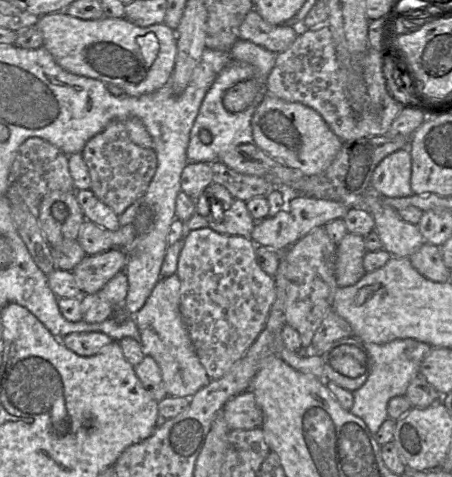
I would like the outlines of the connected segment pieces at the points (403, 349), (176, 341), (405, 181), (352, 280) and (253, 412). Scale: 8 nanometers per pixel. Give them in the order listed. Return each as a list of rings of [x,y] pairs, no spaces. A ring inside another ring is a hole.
[[[397,339],[386,344],[363,343],[372,358],[372,369],[365,383],[353,391],[354,403],[350,412],[361,418],[374,436],[388,418],[387,405],[395,396],[405,396],[409,383],[419,375],[424,357],[433,347],[417,340]]]
[[[177,274],[160,278],[143,307],[135,314],[135,323],[140,334],[139,343],[143,348],[144,354],[152,357],[160,368],[167,397],[191,398],[201,388],[207,386],[210,379],[196,355],[187,329],[182,320],[179,308],[180,288],[181,283]]]
[[[409,148],[397,150],[376,166],[370,190],[391,198],[411,196],[413,194],[410,185],[411,173],[412,158]]]
[[[347,233],[337,244],[335,277],[338,288],[356,284],[366,273],[363,266],[367,252],[364,237]]]
[[[250,390],[230,398],[222,413],[230,430],[250,430],[263,424],[263,413]]]

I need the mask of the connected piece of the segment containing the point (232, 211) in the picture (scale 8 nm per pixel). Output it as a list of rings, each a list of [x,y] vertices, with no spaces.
[[[235,199],[219,218],[207,217],[208,227],[217,233],[250,238],[256,221],[247,209],[246,202]]]

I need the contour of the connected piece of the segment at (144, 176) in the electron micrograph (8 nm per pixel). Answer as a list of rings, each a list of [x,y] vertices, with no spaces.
[[[114,120],[93,136],[82,150],[88,167],[92,192],[117,215],[132,203],[142,199],[157,169],[157,156],[153,148],[143,148],[129,137],[125,122]]]

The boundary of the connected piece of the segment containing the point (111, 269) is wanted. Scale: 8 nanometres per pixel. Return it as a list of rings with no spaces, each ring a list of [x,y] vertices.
[[[111,249],[86,255],[71,271],[83,294],[98,293],[117,273],[124,271],[128,254],[124,249]]]

